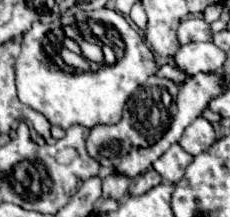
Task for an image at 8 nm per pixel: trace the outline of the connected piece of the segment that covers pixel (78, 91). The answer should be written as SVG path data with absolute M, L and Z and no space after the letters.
M120 16L120 24L116 28L120 30L126 44L126 52L120 60L100 66L98 72L64 72L44 52L42 38L46 38L46 32L50 30L48 24L36 22L22 36L22 52L16 60L16 88L20 102L42 112L50 124L58 124L64 130L72 124L82 124L86 128L98 124L116 124L122 118L122 110L130 94L158 70L152 50L144 38L126 22L126 18Z

